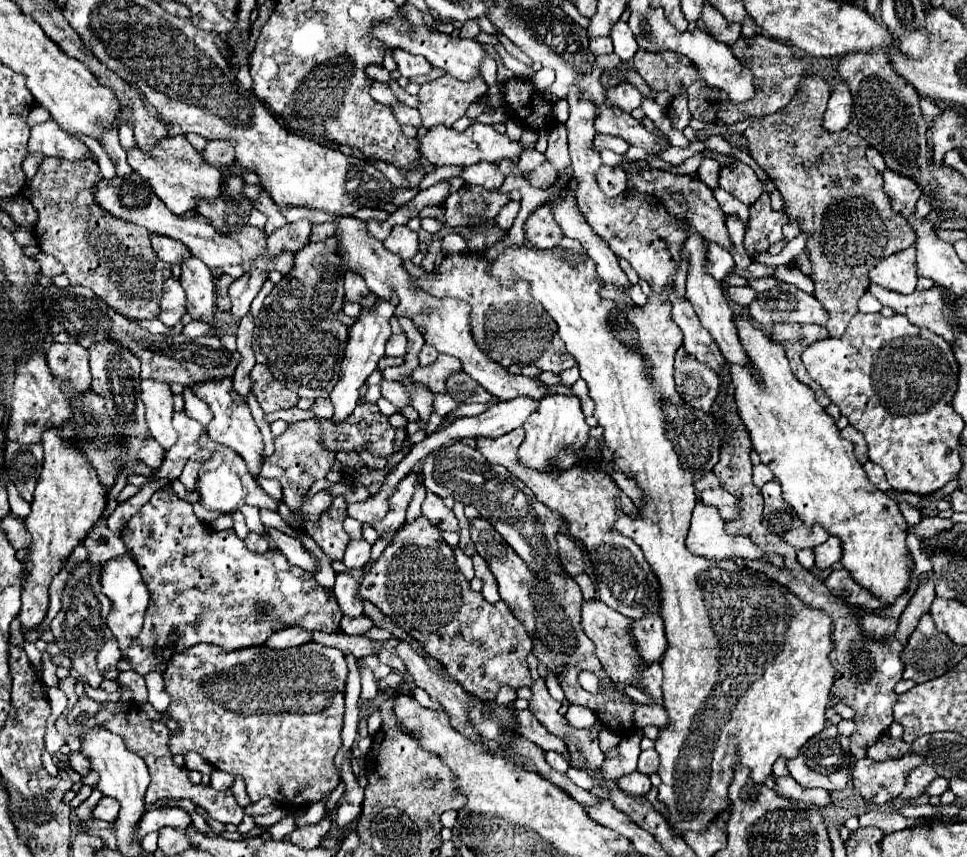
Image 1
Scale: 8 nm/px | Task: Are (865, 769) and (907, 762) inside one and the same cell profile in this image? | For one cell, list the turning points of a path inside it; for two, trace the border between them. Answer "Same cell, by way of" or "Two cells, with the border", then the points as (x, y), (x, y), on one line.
Same cell, by way of (867, 776)

